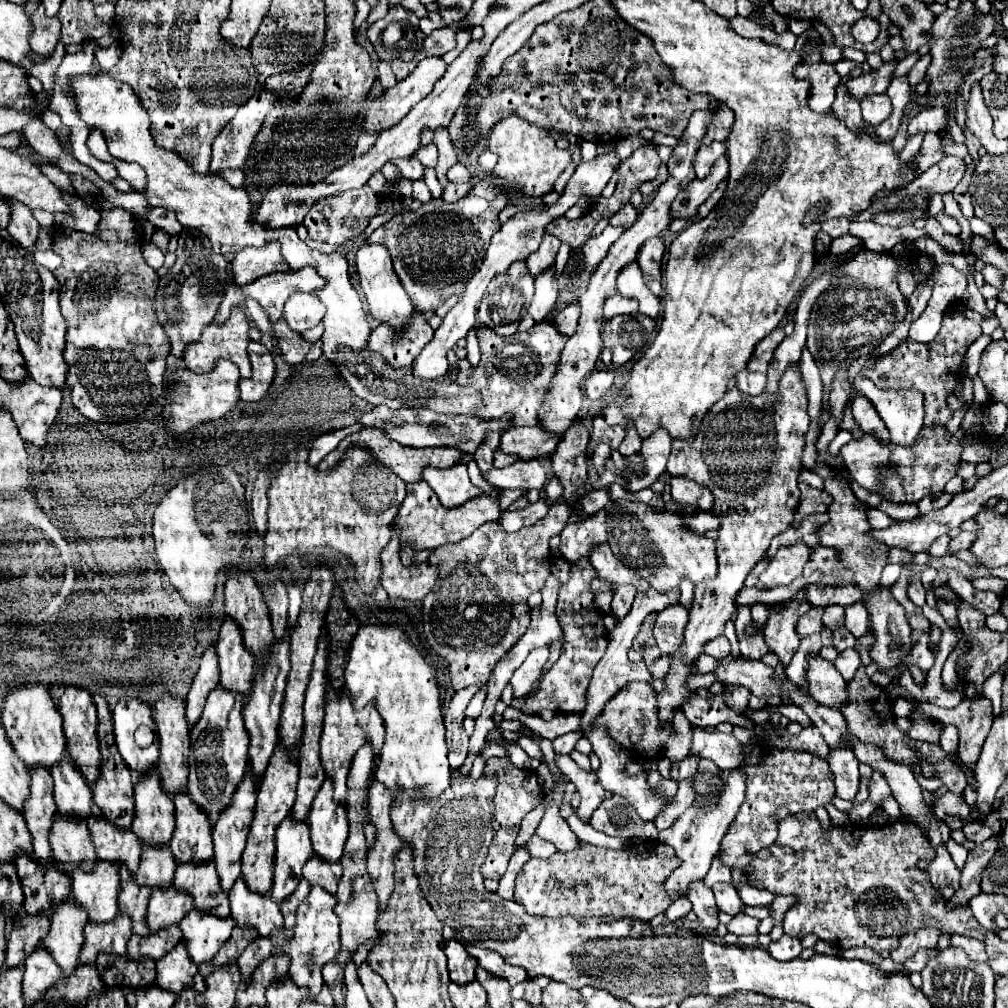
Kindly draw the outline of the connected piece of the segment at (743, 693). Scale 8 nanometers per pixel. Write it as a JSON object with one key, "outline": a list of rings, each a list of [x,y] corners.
{"outline":[[[727,688],[727,706],[735,712],[741,712],[749,702],[749,692],[745,688]]]}

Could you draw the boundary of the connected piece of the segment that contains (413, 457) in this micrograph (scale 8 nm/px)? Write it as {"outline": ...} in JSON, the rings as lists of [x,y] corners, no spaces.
{"outline":[[[361,430],[361,432],[355,432],[355,434],[349,434],[341,440],[339,448],[335,448],[333,452],[329,452],[321,462],[319,462],[319,470],[321,472],[329,472],[329,468],[335,468],[341,460],[343,460],[343,454],[349,446],[363,446],[367,450],[371,450],[371,458],[375,462],[381,462],[383,466],[387,466],[393,474],[397,474],[403,482],[421,482],[423,480],[423,470],[433,466],[433,468],[451,468],[451,464],[457,464],[459,462],[459,456],[461,452],[459,450],[449,450],[449,448],[409,448],[409,446],[401,446],[399,442],[395,440],[387,440],[383,438],[381,430]]]}

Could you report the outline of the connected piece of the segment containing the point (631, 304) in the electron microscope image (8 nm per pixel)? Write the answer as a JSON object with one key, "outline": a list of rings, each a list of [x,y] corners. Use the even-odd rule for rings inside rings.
{"outline":[[[615,294],[605,300],[605,320],[611,320],[613,316],[619,316],[619,314],[635,314],[635,312],[637,312],[635,300],[623,298],[621,294]]]}

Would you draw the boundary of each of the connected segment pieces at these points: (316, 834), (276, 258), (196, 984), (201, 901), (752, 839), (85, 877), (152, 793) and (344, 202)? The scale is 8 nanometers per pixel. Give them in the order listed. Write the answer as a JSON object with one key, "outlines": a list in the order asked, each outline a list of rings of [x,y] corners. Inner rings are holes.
{"outlines":[[[[325,780],[317,792],[311,812],[309,812],[309,830],[315,854],[329,864],[339,862],[343,846],[347,842],[347,812],[345,808],[333,802],[331,780]]],[[[271,242],[263,248],[245,248],[243,252],[237,252],[231,272],[233,272],[233,284],[235,286],[247,286],[259,276],[271,274],[271,272],[285,272],[287,262],[283,260],[279,252],[279,244]]],[[[179,942],[179,948],[175,952],[169,952],[163,956],[163,960],[157,960],[157,986],[161,990],[169,990],[175,996],[181,994],[181,990],[191,986],[197,992],[205,992],[205,980],[199,976],[199,970],[191,960],[187,960],[187,952],[183,952],[183,942]]],[[[183,864],[175,872],[175,888],[183,894],[193,896],[199,912],[213,914],[217,918],[231,916],[227,894],[219,888],[219,876],[211,864]]],[[[761,744],[761,762],[759,764],[743,764],[741,772],[747,776],[747,792],[745,800],[727,828],[725,838],[721,840],[719,858],[727,868],[737,868],[747,874],[747,866],[751,858],[765,846],[777,840],[777,824],[789,814],[813,812],[819,806],[831,804],[835,796],[835,784],[831,780],[829,765],[825,760],[808,753],[795,750],[777,750]]],[[[97,860],[95,872],[75,872],[71,876],[73,900],[85,908],[89,922],[107,924],[117,916],[117,892],[119,892],[119,866]]],[[[155,774],[139,780],[135,786],[135,818],[131,832],[137,840],[151,848],[165,848],[171,842],[175,828],[175,806],[169,796],[163,796]]],[[[361,186],[357,190],[347,190],[331,200],[321,200],[319,204],[315,204],[315,208],[311,208],[303,224],[307,226],[311,240],[325,244],[343,244],[347,240],[357,238],[369,226],[369,220],[379,212],[379,204],[381,194],[373,192],[369,186]]]]}

